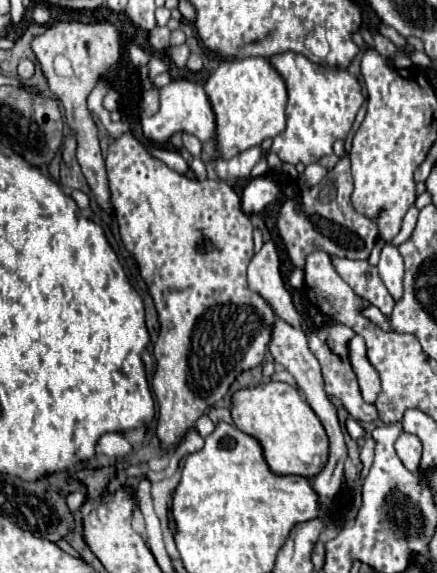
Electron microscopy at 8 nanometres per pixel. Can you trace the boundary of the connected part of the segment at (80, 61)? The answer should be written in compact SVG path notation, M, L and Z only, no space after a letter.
M108 21L98 23L56 23L48 27L42 35L38 35L32 41L32 51L36 53L42 71L48 79L50 91L62 101L68 125L76 133L78 139L78 163L82 167L82 173L92 189L92 195L96 197L96 203L102 211L112 211L110 203L110 189L108 189L108 175L104 169L104 159L98 145L98 131L92 119L92 113L86 107L86 99L90 91L94 89L100 75L112 67L120 59L120 35L118 29Z

